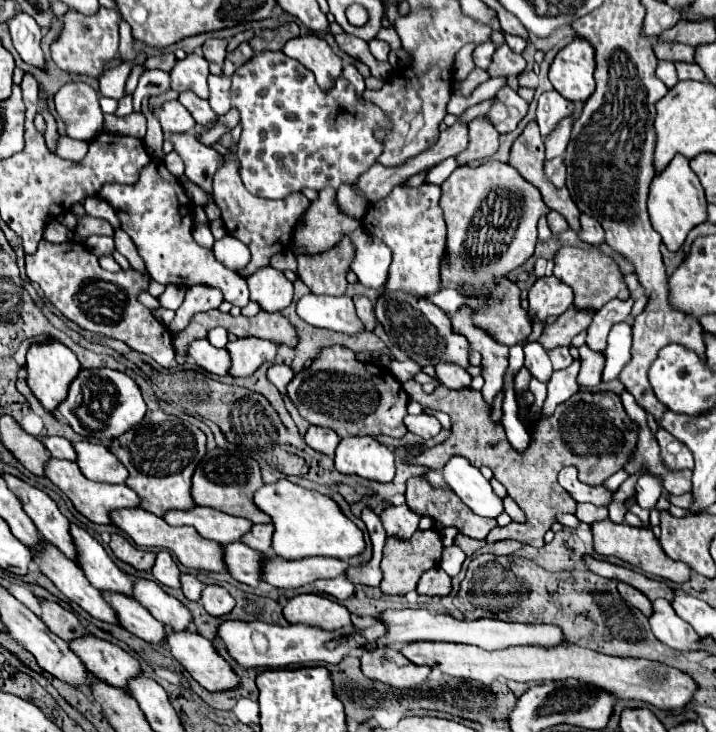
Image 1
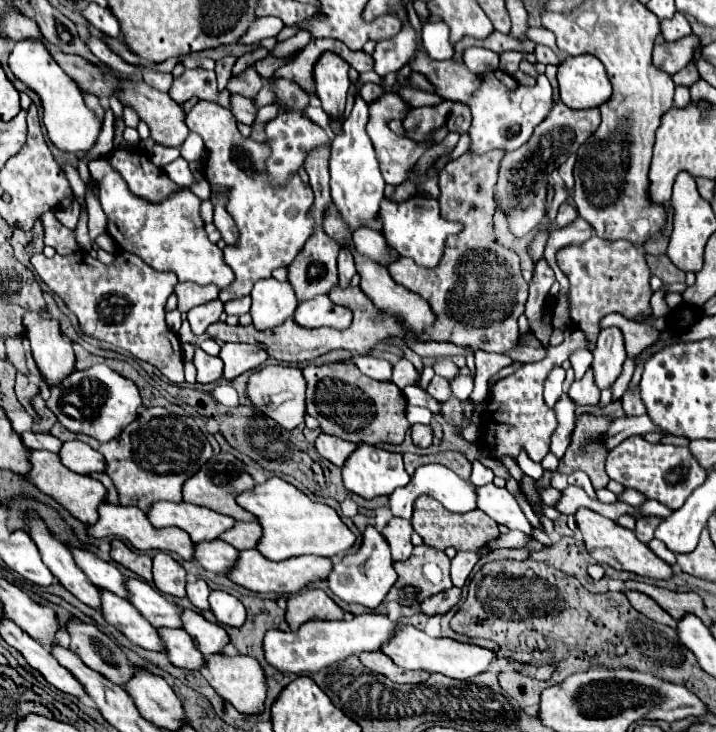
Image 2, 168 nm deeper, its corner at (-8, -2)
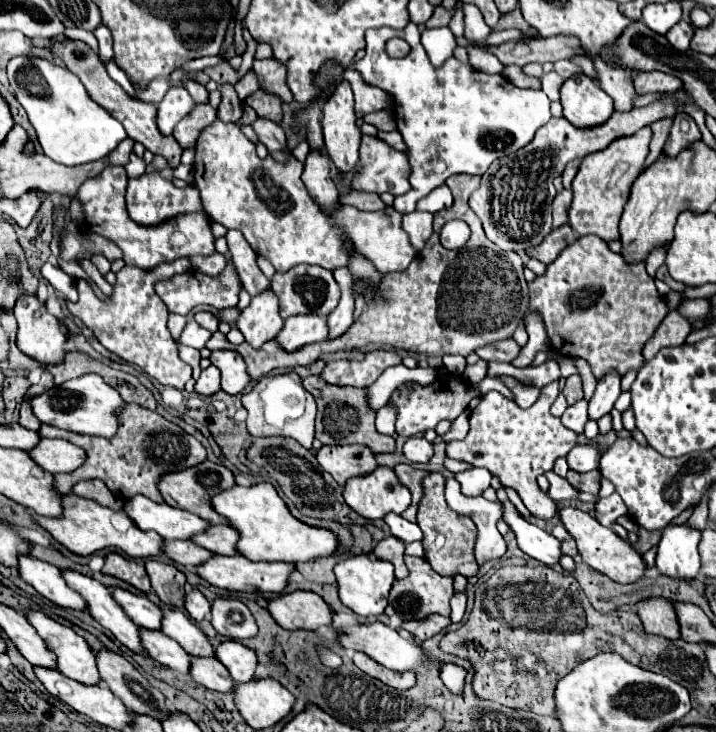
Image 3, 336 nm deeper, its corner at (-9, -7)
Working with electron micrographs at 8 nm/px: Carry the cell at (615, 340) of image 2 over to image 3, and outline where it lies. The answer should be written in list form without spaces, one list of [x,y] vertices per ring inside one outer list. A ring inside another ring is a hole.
[[[610,372],[610,376],[606,376],[606,380],[600,380],[596,386],[596,392],[588,404],[588,418],[598,422],[602,416],[610,414],[618,396],[620,396],[620,376],[614,376],[614,372]]]

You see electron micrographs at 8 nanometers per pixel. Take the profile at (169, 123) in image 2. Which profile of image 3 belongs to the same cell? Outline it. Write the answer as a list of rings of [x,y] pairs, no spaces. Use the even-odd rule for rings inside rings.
[[[62,40],[62,42],[56,42],[52,46],[52,54],[56,58],[60,58],[64,62],[64,66],[74,72],[82,84],[86,86],[86,90],[90,92],[90,98],[94,102],[98,102],[102,108],[106,108],[108,114],[112,114],[126,130],[128,138],[132,138],[134,142],[140,142],[144,144],[146,150],[150,150],[152,154],[158,154],[162,158],[168,160],[168,168],[176,168],[180,164],[180,156],[182,156],[182,148],[178,146],[178,142],[170,136],[170,138],[164,138],[160,136],[158,128],[154,126],[154,116],[156,116],[156,106],[154,104],[148,104],[148,102],[142,102],[142,100],[134,100],[130,98],[108,74],[106,74],[106,68],[104,64],[98,60],[98,54],[86,46],[84,42],[72,42],[72,40]]]

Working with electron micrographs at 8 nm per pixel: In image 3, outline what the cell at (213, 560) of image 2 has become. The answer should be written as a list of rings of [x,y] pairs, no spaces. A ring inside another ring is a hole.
[[[164,540],[162,554],[186,568],[194,568],[212,556],[212,552],[196,546],[190,540]]]

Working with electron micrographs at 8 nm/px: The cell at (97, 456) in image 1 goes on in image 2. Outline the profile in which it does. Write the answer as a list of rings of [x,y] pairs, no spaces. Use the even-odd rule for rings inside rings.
[[[67,441],[61,447],[59,453],[65,467],[69,467],[75,473],[103,473],[105,471],[105,459],[91,449],[89,445],[81,441]]]

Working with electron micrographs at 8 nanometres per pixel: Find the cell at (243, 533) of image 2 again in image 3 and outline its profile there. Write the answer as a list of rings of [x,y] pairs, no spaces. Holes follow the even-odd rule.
[[[218,524],[218,526],[210,526],[202,534],[192,536],[190,540],[196,542],[198,546],[210,550],[212,554],[236,554],[234,544],[238,542],[238,534],[230,526]]]

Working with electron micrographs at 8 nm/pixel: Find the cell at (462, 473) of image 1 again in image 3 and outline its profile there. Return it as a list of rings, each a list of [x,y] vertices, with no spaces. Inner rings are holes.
[[[504,502],[504,520],[514,530],[518,546],[524,554],[528,554],[530,558],[534,558],[546,566],[554,566],[560,562],[562,540],[558,540],[552,534],[544,532],[542,528],[526,522],[518,514],[518,510],[514,508],[512,502]]]

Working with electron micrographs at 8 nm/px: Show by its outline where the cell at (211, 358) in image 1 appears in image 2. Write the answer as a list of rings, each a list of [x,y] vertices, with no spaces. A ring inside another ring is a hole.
[[[193,345],[195,357],[193,363],[197,367],[197,383],[213,383],[223,377],[223,361],[219,357],[207,355],[201,347]]]

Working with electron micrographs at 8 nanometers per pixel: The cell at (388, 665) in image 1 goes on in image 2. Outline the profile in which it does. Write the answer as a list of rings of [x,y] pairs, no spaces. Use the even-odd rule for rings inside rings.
[[[381,651],[361,653],[359,659],[367,669],[381,673],[395,683],[425,683],[429,679],[427,671],[407,671],[407,669],[399,667],[395,661],[391,661],[387,655],[383,655]]]

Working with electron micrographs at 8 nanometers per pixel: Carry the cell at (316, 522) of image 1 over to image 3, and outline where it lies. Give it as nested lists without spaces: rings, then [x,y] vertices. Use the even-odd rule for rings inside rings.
[[[260,482],[260,484],[254,484],[254,486],[248,486],[248,488],[242,488],[242,486],[232,486],[220,494],[216,494],[212,498],[212,508],[224,516],[228,520],[228,526],[232,526],[238,534],[240,534],[240,540],[236,542],[236,550],[238,554],[246,556],[248,560],[266,560],[266,562],[310,562],[314,558],[324,558],[324,556],[332,556],[338,548],[338,540],[334,536],[334,532],[330,530],[324,530],[324,528],[312,528],[312,526],[306,526],[302,524],[300,520],[296,520],[286,504],[282,502],[282,498],[278,496],[276,488],[268,482]]]

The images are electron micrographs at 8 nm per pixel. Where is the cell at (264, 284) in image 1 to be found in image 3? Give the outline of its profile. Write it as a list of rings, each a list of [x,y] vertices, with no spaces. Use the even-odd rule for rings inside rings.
[[[274,292],[254,296],[236,320],[236,328],[252,348],[260,348],[264,342],[274,340],[274,336],[282,330],[282,324],[284,320],[278,314],[278,298]]]

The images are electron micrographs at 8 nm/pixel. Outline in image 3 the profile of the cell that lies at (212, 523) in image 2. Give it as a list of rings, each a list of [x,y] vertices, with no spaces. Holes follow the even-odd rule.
[[[132,496],[124,502],[122,510],[140,530],[154,530],[164,540],[188,540],[208,528],[198,516],[170,508],[168,504],[156,504],[146,496]]]

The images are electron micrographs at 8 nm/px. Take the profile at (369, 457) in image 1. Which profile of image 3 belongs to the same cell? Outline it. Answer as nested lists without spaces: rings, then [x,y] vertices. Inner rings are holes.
[[[378,466],[370,476],[348,480],[344,500],[366,520],[378,520],[390,512],[402,514],[410,506],[410,492],[398,482],[394,470]]]

